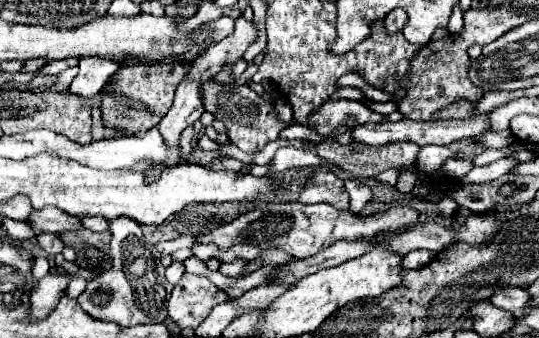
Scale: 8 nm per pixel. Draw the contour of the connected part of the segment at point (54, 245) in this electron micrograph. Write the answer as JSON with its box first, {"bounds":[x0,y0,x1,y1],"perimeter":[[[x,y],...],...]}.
{"bounds":[37,233,63,257],"perimeter":[[[39,233],[37,241],[47,251],[49,257],[55,257],[63,249],[63,241],[61,241],[61,237],[57,233]]]}

